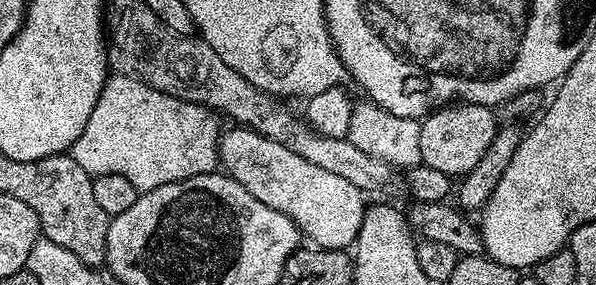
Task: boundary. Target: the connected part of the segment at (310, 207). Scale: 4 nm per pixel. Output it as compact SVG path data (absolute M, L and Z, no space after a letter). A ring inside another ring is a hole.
M245 126L230 127L221 134L218 163L231 179L258 197L262 205L286 213L317 248L348 249L355 244L366 210L365 192L345 178L306 161L278 141L265 139Z

